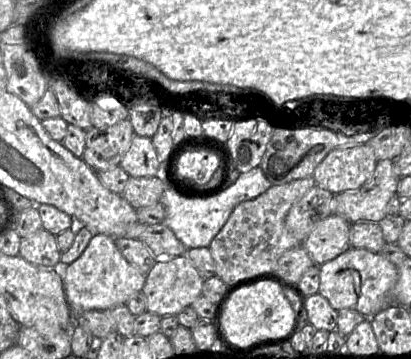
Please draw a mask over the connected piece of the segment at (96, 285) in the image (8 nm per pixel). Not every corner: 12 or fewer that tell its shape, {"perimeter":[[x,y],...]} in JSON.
{"perimeter":[[94,234],[62,273],[72,312],[126,305],[146,275]]}

